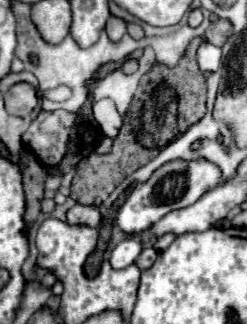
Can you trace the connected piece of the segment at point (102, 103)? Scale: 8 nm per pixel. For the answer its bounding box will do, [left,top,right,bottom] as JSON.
[94,99,122,139]

